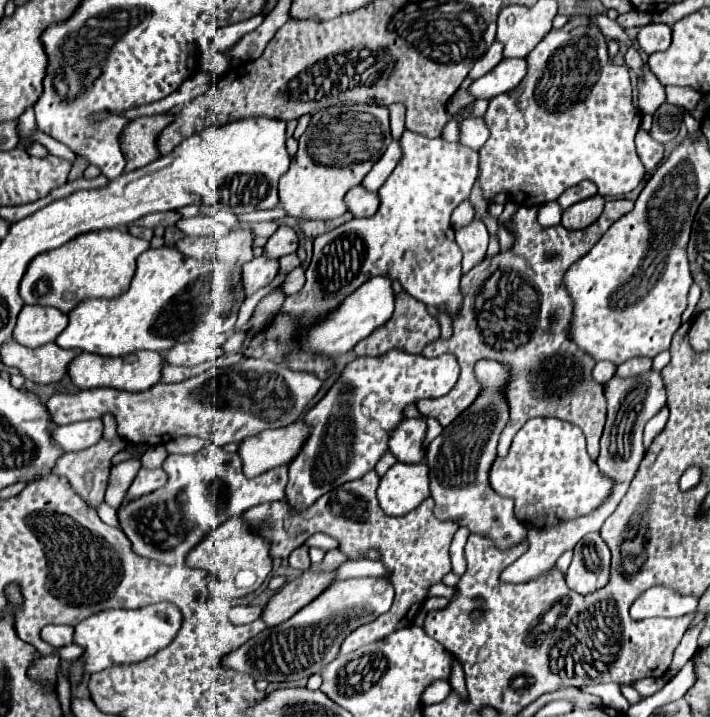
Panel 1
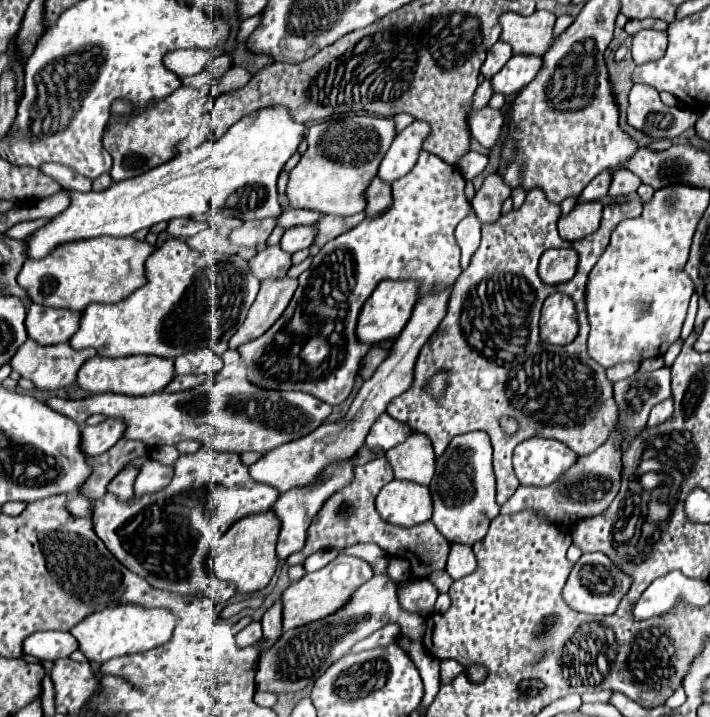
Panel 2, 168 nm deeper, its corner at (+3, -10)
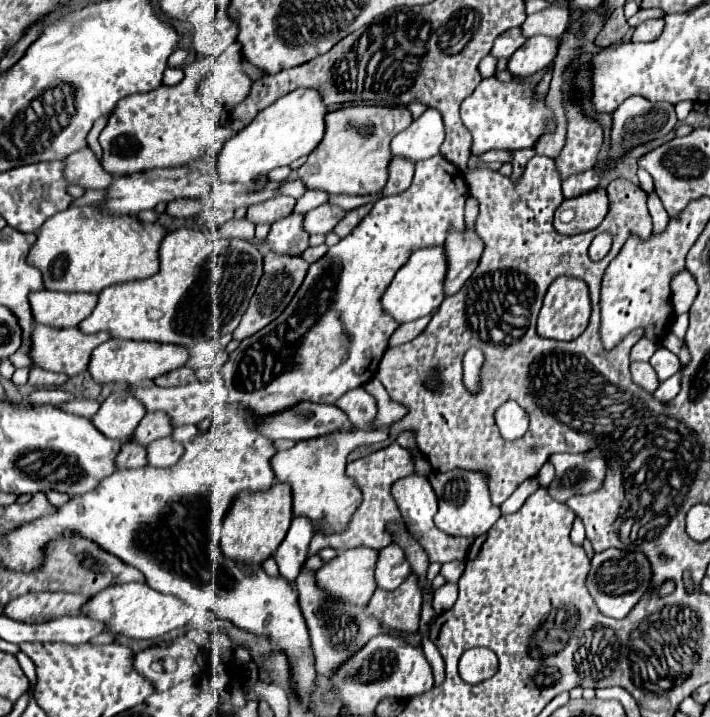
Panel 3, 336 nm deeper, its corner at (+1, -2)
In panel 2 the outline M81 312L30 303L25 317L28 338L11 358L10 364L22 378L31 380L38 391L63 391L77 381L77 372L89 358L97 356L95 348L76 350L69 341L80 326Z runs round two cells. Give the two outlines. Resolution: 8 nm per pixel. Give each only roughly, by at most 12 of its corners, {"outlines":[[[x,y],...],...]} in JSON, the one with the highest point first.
{"outlines":[[[30,303],[28,336],[41,346],[69,342],[81,312]],[[28,337],[10,364],[38,391],[63,391],[95,348]]]}

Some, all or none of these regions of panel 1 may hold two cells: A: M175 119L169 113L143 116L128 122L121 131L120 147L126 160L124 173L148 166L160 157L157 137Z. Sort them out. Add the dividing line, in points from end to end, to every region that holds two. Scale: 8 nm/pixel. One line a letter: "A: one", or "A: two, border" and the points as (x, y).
A: one

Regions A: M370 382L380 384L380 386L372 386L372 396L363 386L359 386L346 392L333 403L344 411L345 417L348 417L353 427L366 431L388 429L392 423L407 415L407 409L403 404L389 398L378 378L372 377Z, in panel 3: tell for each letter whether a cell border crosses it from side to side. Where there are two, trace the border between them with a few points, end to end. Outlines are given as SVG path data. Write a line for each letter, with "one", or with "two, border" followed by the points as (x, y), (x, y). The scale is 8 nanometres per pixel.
A: two, border (373, 395), (377, 407), (374, 424), (378, 429)

